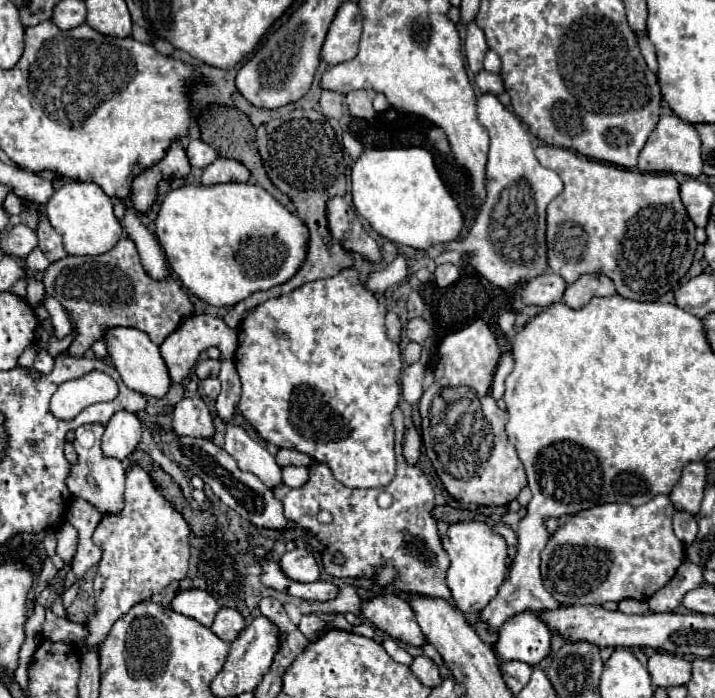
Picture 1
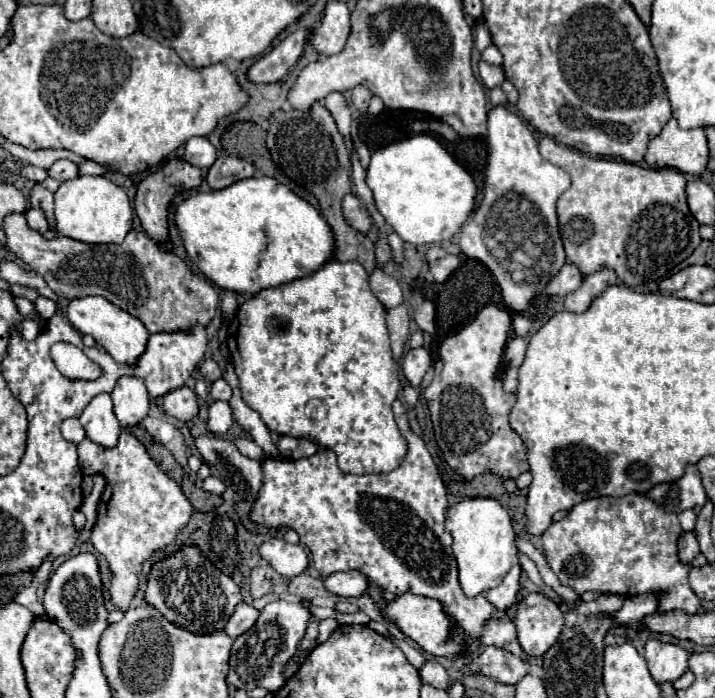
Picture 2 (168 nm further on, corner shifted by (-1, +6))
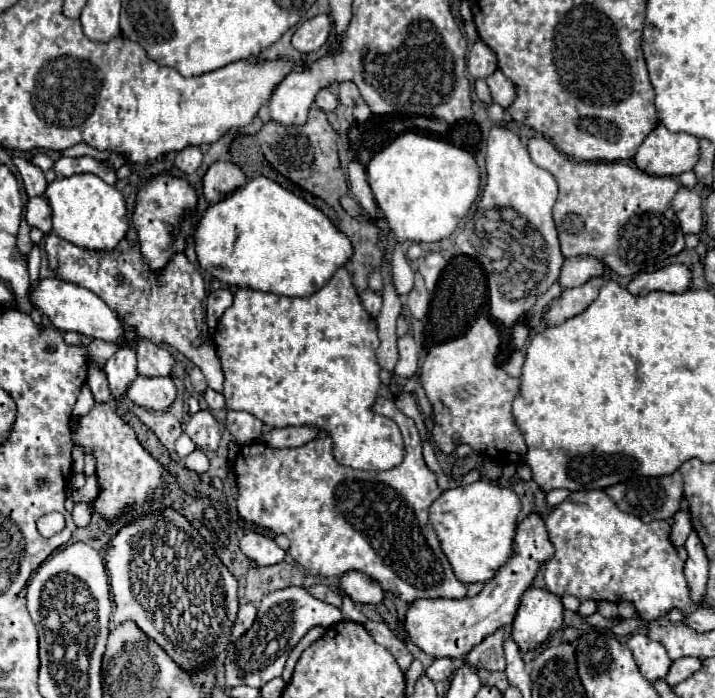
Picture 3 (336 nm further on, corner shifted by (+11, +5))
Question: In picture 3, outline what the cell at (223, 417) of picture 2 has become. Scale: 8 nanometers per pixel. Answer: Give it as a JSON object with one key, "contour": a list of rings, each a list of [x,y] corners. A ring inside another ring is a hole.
{"contour":[[[200,409],[196,415],[190,417],[188,425],[184,427],[184,433],[200,447],[200,449],[210,449],[216,451],[220,443],[220,425],[212,417],[208,409]]]}

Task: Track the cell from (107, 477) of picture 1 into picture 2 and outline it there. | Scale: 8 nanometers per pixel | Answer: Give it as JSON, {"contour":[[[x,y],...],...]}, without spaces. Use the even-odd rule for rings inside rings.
{"contour":[[[102,392],[100,396],[94,396],[86,410],[82,412],[80,422],[86,430],[86,438],[102,444],[104,448],[116,446],[122,428],[114,416],[110,394]]]}

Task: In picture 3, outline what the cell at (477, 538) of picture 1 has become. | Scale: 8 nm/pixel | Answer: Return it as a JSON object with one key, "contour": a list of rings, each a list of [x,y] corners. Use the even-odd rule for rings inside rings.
{"contour":[[[488,479],[448,489],[432,503],[430,521],[460,583],[486,583],[508,561],[512,555],[518,513],[518,495],[506,487],[494,485]]]}

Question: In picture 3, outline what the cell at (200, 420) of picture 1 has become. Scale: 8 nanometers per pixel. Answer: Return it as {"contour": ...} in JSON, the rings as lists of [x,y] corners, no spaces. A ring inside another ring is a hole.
{"contour":[[[136,377],[126,397],[130,397],[140,407],[166,411],[176,399],[176,385],[170,377],[154,377],[154,379]]]}

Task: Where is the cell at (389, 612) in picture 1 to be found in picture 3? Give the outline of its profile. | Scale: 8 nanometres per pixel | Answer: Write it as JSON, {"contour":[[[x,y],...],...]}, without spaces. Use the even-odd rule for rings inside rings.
{"contour":[[[528,515],[516,529],[514,537],[514,553],[508,563],[490,579],[484,589],[476,597],[464,597],[460,601],[448,599],[416,599],[404,619],[404,631],[410,641],[420,647],[426,655],[440,659],[464,659],[480,641],[492,635],[496,629],[512,623],[522,593],[530,587],[538,567],[552,557],[554,549],[548,541],[548,533],[544,529],[544,521],[538,515]]]}

